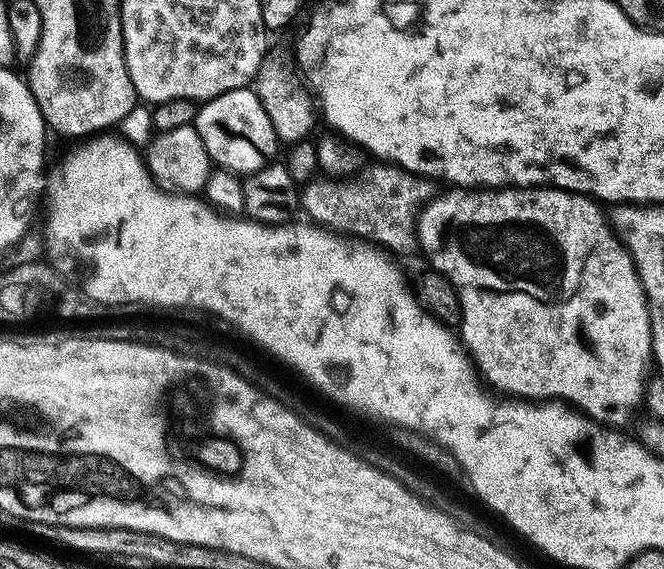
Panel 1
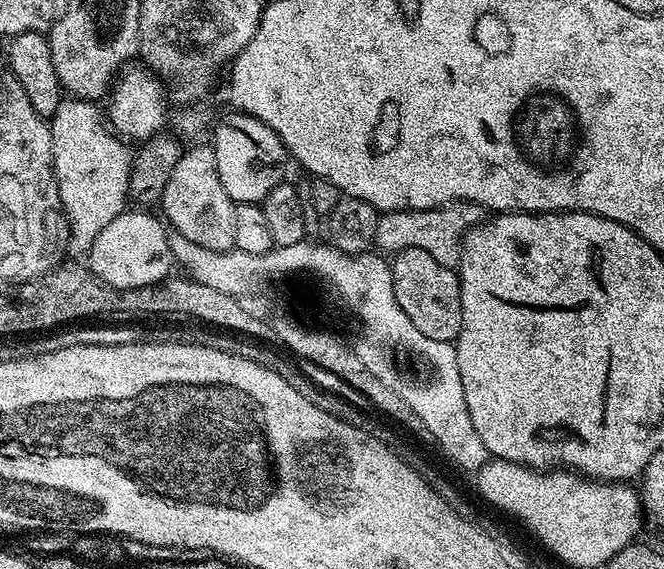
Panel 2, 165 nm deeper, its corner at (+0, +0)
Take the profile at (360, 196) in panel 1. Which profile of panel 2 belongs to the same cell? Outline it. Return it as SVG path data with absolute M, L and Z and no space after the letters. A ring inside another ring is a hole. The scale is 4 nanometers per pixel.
M452 200L448 204L438 204L426 210L413 208L403 212L386 212L377 222L374 244L384 254L395 254L407 248L426 250L426 254L430 254L430 258L437 262L442 262L442 266L459 269L464 235L483 224L485 219L485 208L470 200Z

